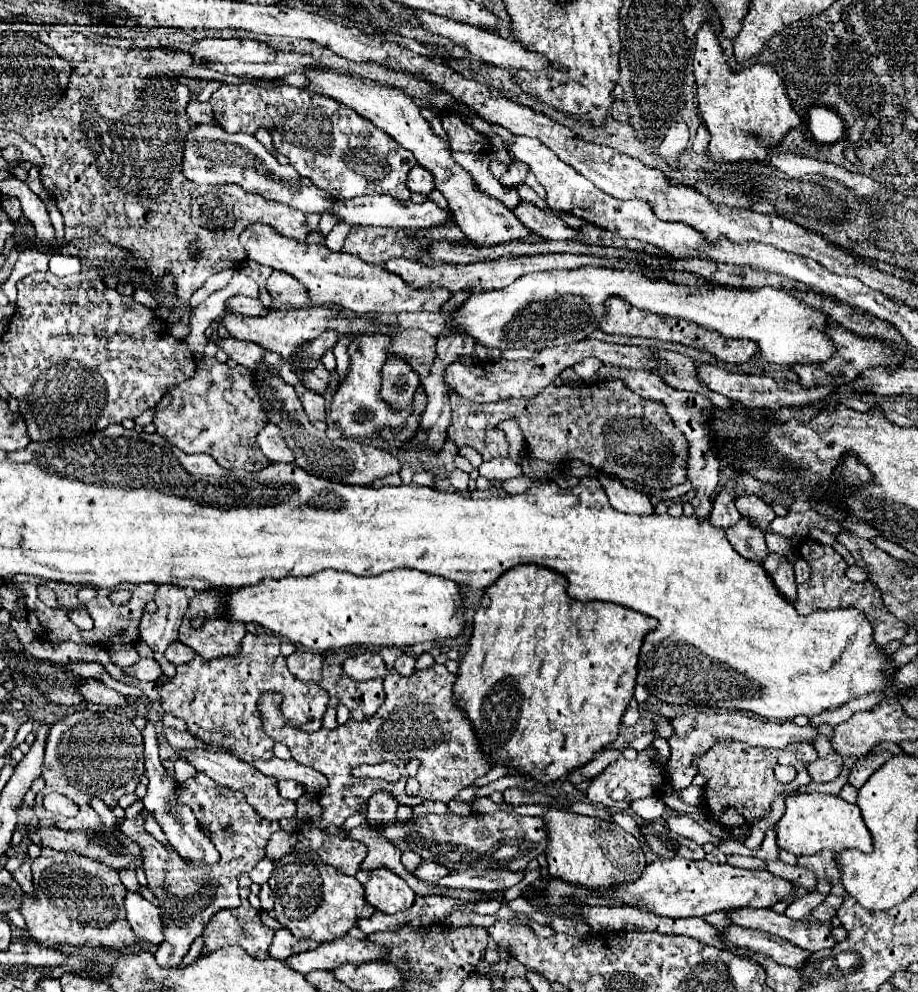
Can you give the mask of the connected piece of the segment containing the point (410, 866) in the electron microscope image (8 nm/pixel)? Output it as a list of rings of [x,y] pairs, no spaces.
[[[406,851],[402,853],[402,865],[408,869],[408,873],[414,873],[416,867],[420,865],[422,857],[418,857],[418,853],[412,853],[412,851]]]

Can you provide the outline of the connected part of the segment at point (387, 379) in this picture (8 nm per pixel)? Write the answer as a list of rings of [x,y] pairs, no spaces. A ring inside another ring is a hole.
[[[388,357],[382,367],[382,399],[394,409],[406,409],[418,389],[418,373],[398,357]]]

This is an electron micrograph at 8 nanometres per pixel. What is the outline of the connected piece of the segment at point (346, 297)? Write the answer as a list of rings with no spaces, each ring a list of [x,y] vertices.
[[[254,223],[248,225],[240,235],[240,243],[246,249],[248,259],[268,265],[278,271],[294,275],[310,293],[314,305],[334,303],[356,313],[402,313],[402,311],[440,311],[440,307],[450,299],[450,291],[438,289],[414,289],[408,281],[394,275],[379,265],[364,263],[360,257],[342,251],[330,251],[326,245],[302,243],[292,237],[282,237],[274,233],[270,225]]]

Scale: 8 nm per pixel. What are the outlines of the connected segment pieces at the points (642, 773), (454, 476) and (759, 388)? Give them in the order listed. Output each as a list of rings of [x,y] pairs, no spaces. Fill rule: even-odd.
[[[650,747],[644,749],[644,751],[640,751],[638,757],[632,759],[632,761],[628,761],[626,757],[618,757],[618,759],[616,759],[614,763],[610,763],[610,765],[604,769],[604,773],[598,775],[598,777],[592,781],[592,785],[588,787],[588,799],[590,799],[590,803],[594,803],[594,805],[606,805],[606,807],[614,807],[614,809],[624,811],[624,809],[628,809],[630,803],[636,801],[636,799],[650,797],[650,795],[658,795],[658,789],[656,789],[656,787],[658,787],[660,783],[668,781],[670,777],[668,777],[668,773],[664,773],[664,763],[652,765],[652,763],[650,763],[652,759],[654,759],[654,751],[652,751]],[[618,787],[622,787],[622,789],[628,791],[628,799],[624,799],[624,801],[614,801],[614,799],[610,797],[610,793],[612,793],[614,789],[618,789]]]
[[[454,469],[450,473],[450,483],[458,489],[458,491],[466,491],[468,489],[468,473],[460,471],[460,469]]]
[[[696,363],[696,365],[698,365],[698,371],[700,371],[700,379],[712,391],[718,391],[724,397],[730,397],[730,399],[734,399],[734,401],[738,401],[740,405],[746,405],[746,407],[778,409],[778,407],[784,407],[784,405],[804,405],[804,403],[812,403],[812,401],[824,399],[834,391],[834,387],[802,389],[802,385],[798,385],[798,383],[774,381],[772,377],[766,377],[766,375],[740,375],[740,373],[730,373],[726,369],[720,369],[716,365],[702,365],[702,363]]]

